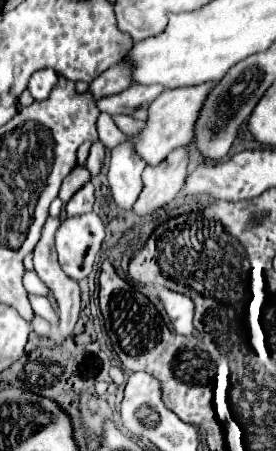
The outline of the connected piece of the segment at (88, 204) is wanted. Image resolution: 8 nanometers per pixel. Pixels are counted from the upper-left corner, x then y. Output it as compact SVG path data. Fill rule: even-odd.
M84 184L72 198L70 202L66 204L66 214L68 216L80 216L80 214L86 214L92 210L92 204L94 204L94 188L92 184Z

